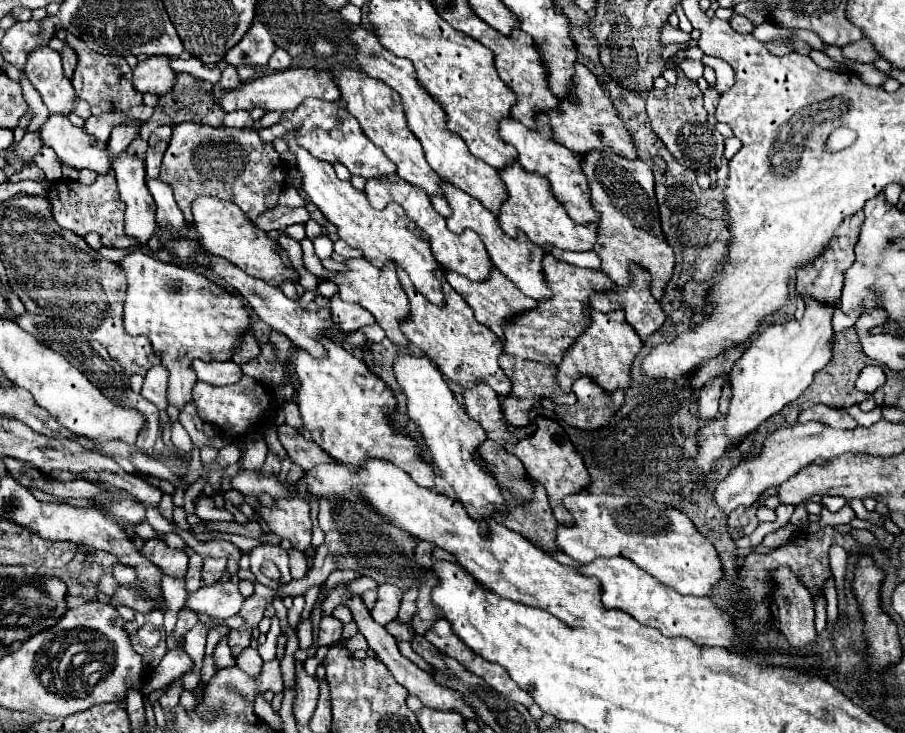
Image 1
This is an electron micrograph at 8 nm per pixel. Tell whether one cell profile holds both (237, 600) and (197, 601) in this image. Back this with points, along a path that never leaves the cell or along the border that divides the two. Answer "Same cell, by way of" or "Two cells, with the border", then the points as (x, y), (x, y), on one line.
Same cell, by way of (216, 612)

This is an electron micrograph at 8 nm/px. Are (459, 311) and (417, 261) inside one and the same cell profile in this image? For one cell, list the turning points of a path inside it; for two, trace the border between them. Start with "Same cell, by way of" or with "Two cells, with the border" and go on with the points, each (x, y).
Two cells, with the border (395, 267), (402, 268), (408, 274), (413, 286), (429, 302), (437, 306), (445, 305), (443, 279)

